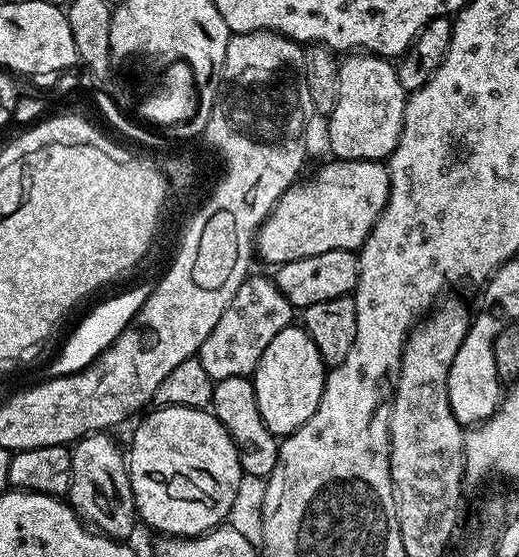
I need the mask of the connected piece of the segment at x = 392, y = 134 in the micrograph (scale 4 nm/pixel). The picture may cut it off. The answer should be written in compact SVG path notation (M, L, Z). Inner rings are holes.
M355 51L341 58L338 66L340 88L336 94L336 107L328 114L329 152L339 161L380 161L385 162L396 147L402 130L404 107L407 94L396 79L396 68L387 58L372 53Z

